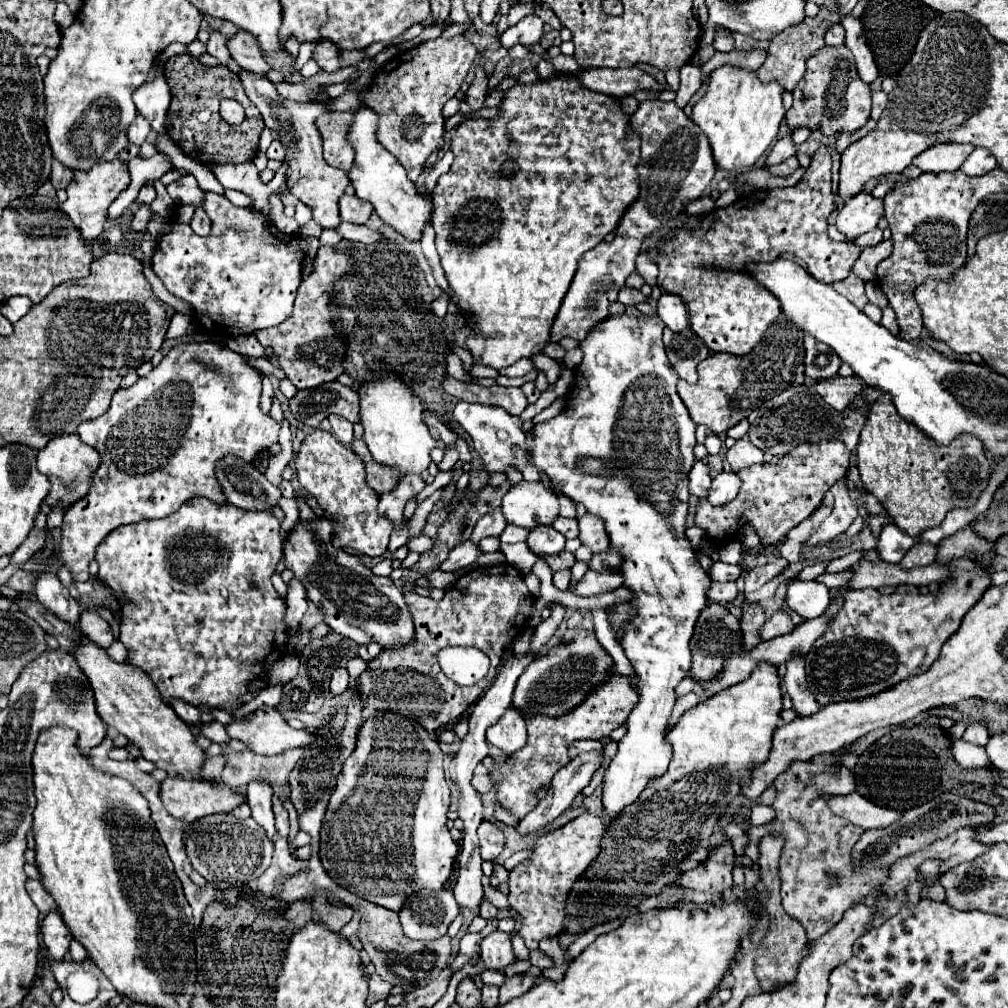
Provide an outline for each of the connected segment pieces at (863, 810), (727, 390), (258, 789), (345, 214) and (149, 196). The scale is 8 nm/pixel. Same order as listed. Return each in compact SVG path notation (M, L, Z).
M849 793L849 795L827 795L825 797L829 809L837 813L839 817L851 821L853 825L859 825L863 829L875 829L875 827L885 827L891 825L899 811L883 809L861 797L859 793Z
M783 315L769 327L761 345L745 357L733 357L729 353L713 353L697 365L699 379L695 385L687 381L677 381L677 393L685 403L695 425L705 425L715 435L731 429L741 419L745 419L761 401L775 397L783 389L801 385L803 375L803 333L785 321Z
M251 781L247 785L247 803L253 811L253 819L267 831L269 839L275 841L277 839L277 831L275 831L275 823L273 823L273 809L271 809L271 787L265 785L263 781Z
M343 195L339 199L339 215L343 221L355 223L355 225L363 225L367 223L369 215L373 213L373 207L367 201L361 201L359 197L351 197L351 195Z
M143 185L139 195L137 195L137 199L135 199L135 203L133 203L133 207L137 209L143 203L153 203L153 199L155 199L155 187L153 185Z

